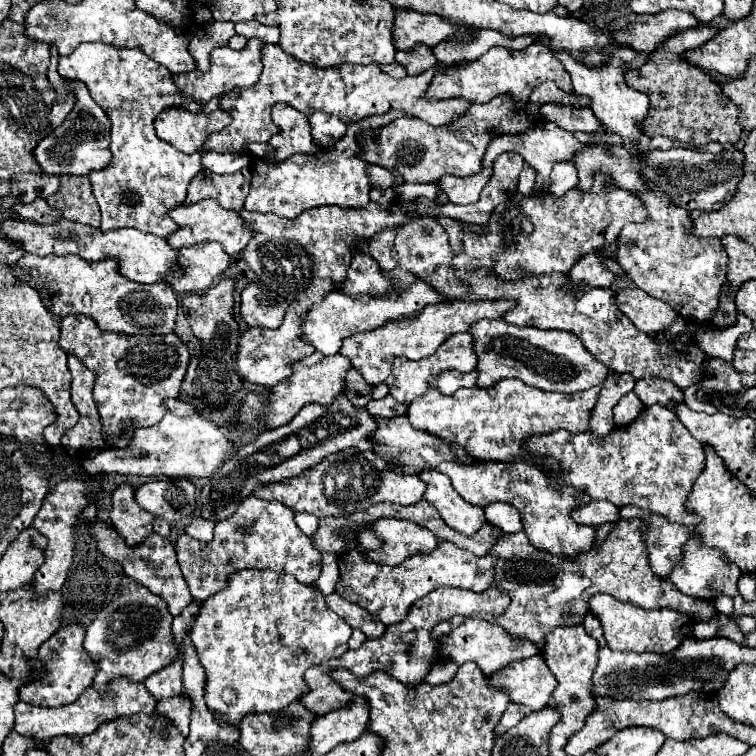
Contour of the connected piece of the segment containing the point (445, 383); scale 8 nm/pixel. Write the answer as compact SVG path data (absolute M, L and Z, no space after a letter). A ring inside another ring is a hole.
M448 370L448 372L440 372L440 376L434 376L432 380L428 380L430 388L440 390L442 394L454 394L460 388L472 388L476 384L476 376L478 372L470 372L470 374L460 374L456 370Z

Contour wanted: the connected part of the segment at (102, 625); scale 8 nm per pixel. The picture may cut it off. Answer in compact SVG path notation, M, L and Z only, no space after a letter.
M122 576L120 594L116 594L110 606L102 610L98 618L88 626L84 648L96 662L98 672L94 686L100 692L104 692L104 686L116 676L144 682L150 674L180 658L180 648L176 648L172 636L172 614L168 612L168 606L160 596L154 596L148 588L140 586L128 576Z

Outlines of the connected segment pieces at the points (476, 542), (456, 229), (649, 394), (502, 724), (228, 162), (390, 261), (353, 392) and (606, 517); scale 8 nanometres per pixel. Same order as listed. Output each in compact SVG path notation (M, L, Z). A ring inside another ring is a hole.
M484 524L484 526L480 528L480 532L476 532L474 536L464 536L462 540L452 540L452 542L456 542L458 546L468 548L470 552L482 556L482 554L486 554L486 552L492 548L492 534L494 534L494 542L496 542L498 536L502 534L502 530L500 530L498 526ZM492 530L494 530L494 532L492 532Z
M440 216L438 222L442 224L444 232L448 234L448 240L450 240L450 246L452 246L454 254L458 254L460 248L462 248L462 238L460 238L460 234L462 234L462 230L464 230L464 222L454 220L454 218L448 218L448 216Z
M642 378L636 380L634 394L640 398L644 406L650 404L664 404L668 410L676 412L676 406L684 402L684 394L676 384L660 378Z
M508 704L506 712L502 714L500 722L498 722L496 728L494 728L494 734L504 734L504 732L510 730L512 726L516 726L524 716L526 716L526 710L524 710L520 704Z
M202 152L202 168L210 172L236 172L250 164L248 154L216 154Z
M396 224L384 232L378 232L374 236L368 238L366 246L368 246L368 254L380 264L382 270L390 272L398 266L398 262L392 258L392 244L394 244L394 236L396 236L396 230L404 226L404 224Z
M352 368L348 372L348 376L344 382L345 394L356 407L366 407L368 402L372 402L372 384L368 384L364 380L364 376L360 376L360 372L356 372L356 368Z
M594 500L586 506L580 506L572 512L572 518L578 524L604 524L604 522L616 522L618 516L618 506L614 506L612 502L604 502L604 500Z

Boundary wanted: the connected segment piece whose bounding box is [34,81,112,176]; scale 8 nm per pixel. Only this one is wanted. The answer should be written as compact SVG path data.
M80 81L72 82L72 90L78 98L76 106L68 114L62 126L58 126L50 136L46 136L38 146L36 146L36 162L42 166L44 174L76 174L76 176L86 176L94 170L104 170L110 160L110 120L106 112L92 100L88 94L88 88Z

